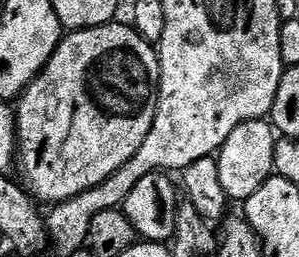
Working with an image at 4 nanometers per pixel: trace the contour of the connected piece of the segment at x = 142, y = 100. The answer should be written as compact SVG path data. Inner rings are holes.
M121 23L104 24L103 26L95 26L91 30L79 30L78 32L62 35L59 46L55 50L55 54L51 54L47 66L27 85L25 91L21 93L16 101L19 172L25 175L25 180L23 179L24 187L38 201L60 202L70 200L79 194L83 194L83 190L91 190L95 186L99 186L107 177L115 174L115 170L119 170L119 166L126 164L135 154L135 150L139 150L139 146L143 146L143 138L147 138L147 134L155 122L157 90L161 86L161 57L158 49L154 45L148 44L137 33L136 28L128 23L125 23L126 25Z

